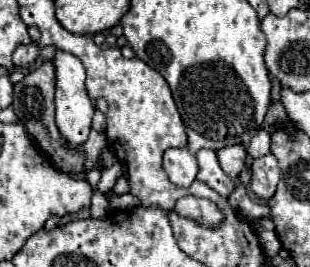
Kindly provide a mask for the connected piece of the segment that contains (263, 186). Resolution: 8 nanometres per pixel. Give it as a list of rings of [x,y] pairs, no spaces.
[[[266,154],[254,160],[252,164],[252,192],[262,200],[268,200],[276,192],[276,184],[280,180],[280,170],[274,154]]]

